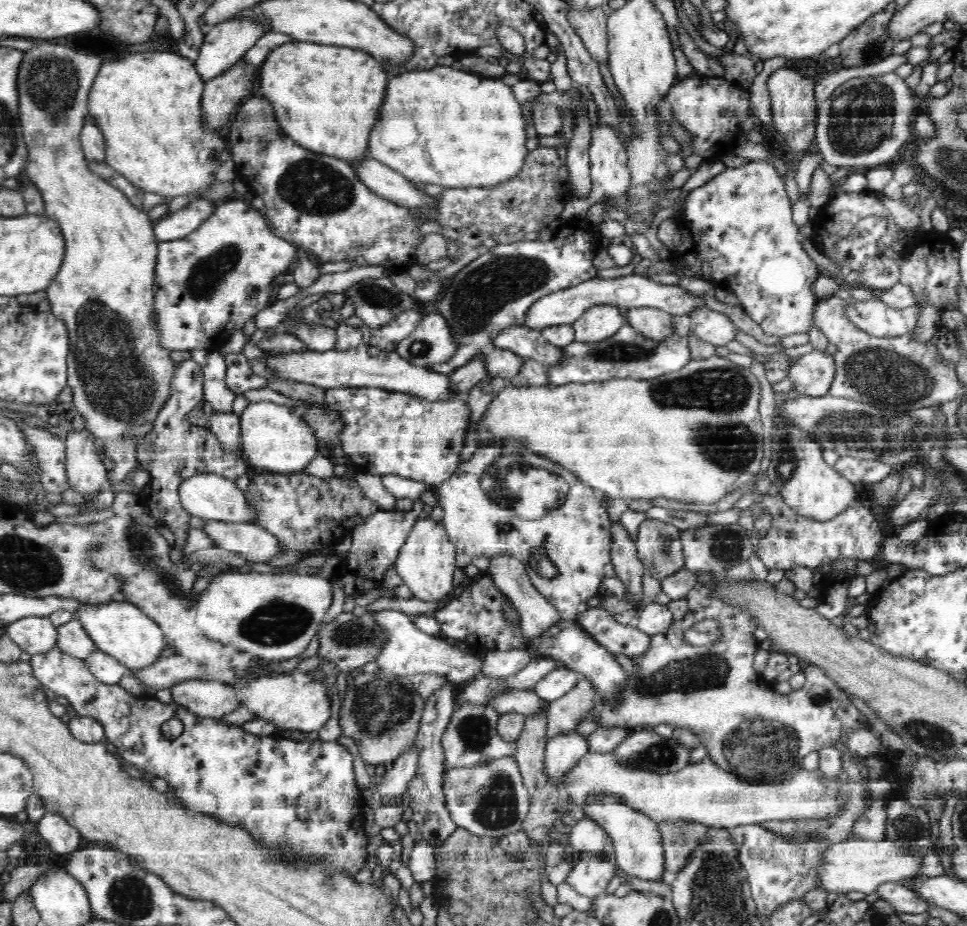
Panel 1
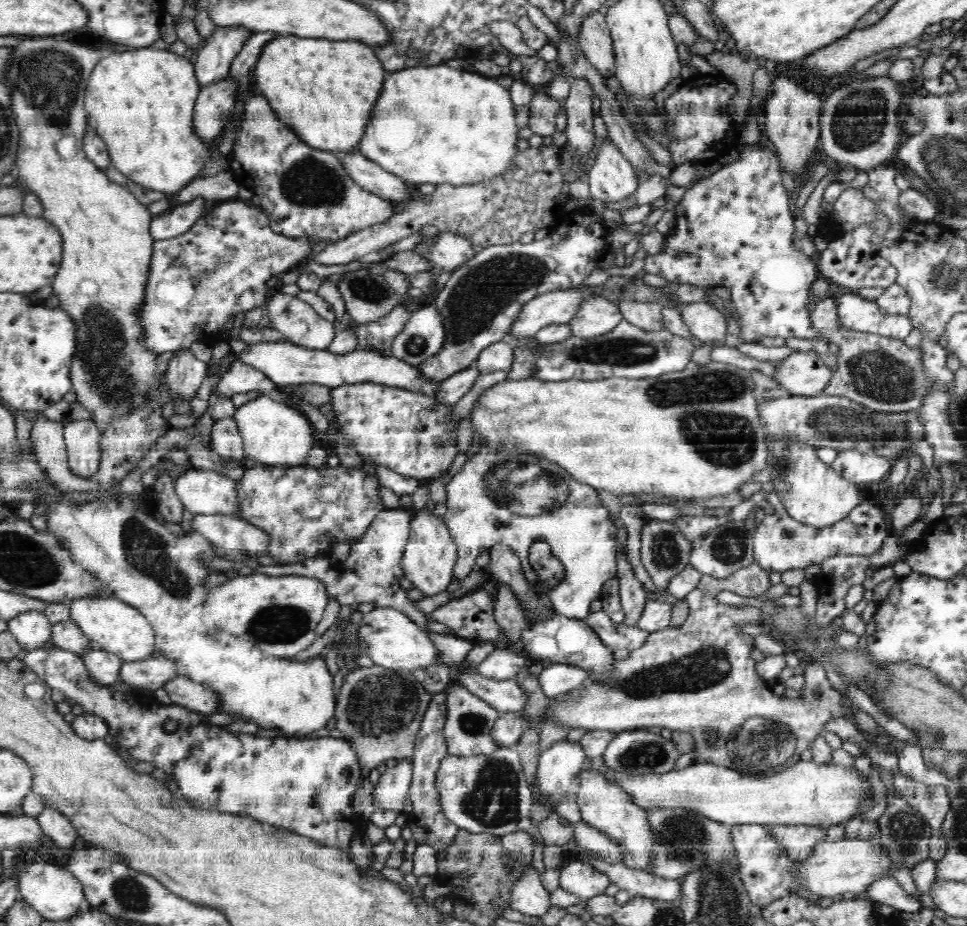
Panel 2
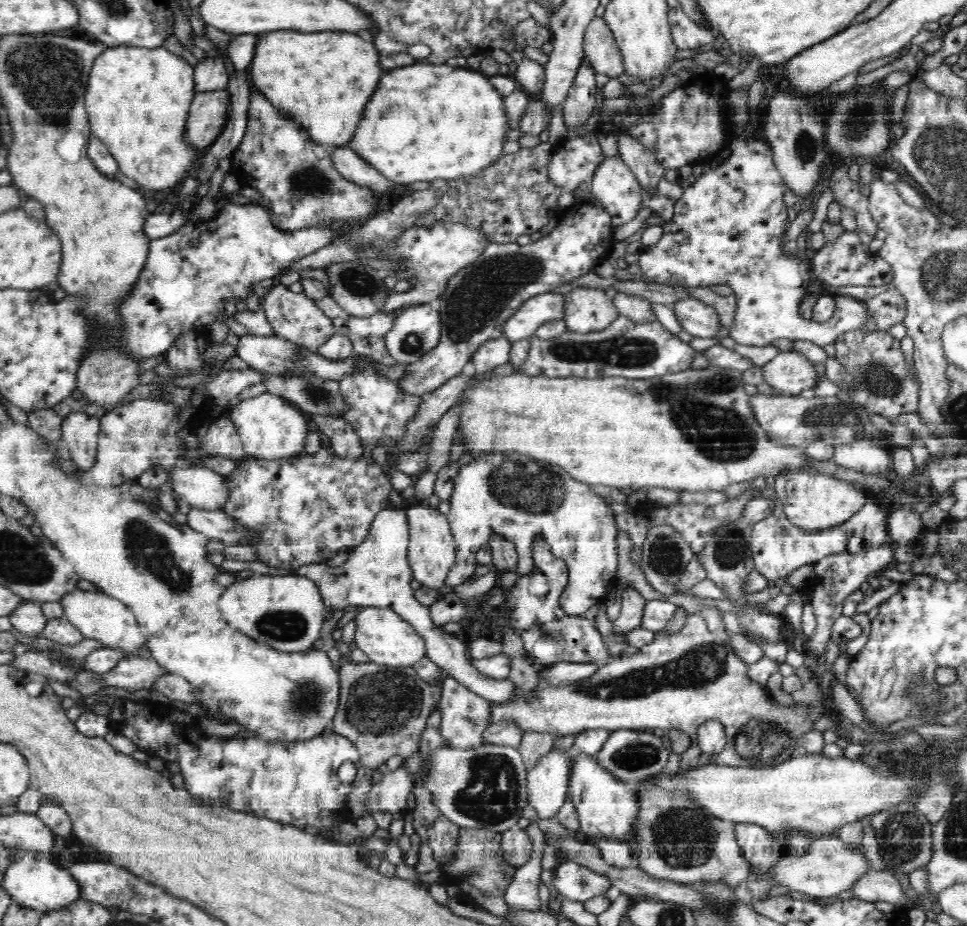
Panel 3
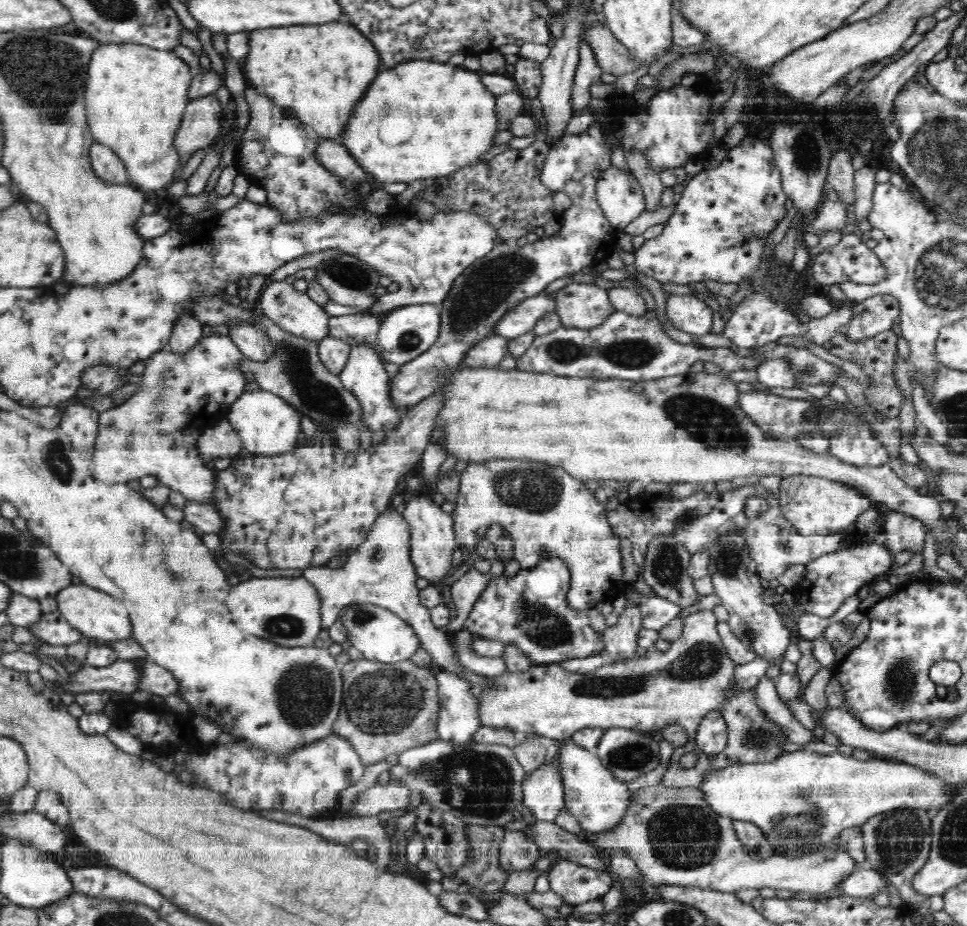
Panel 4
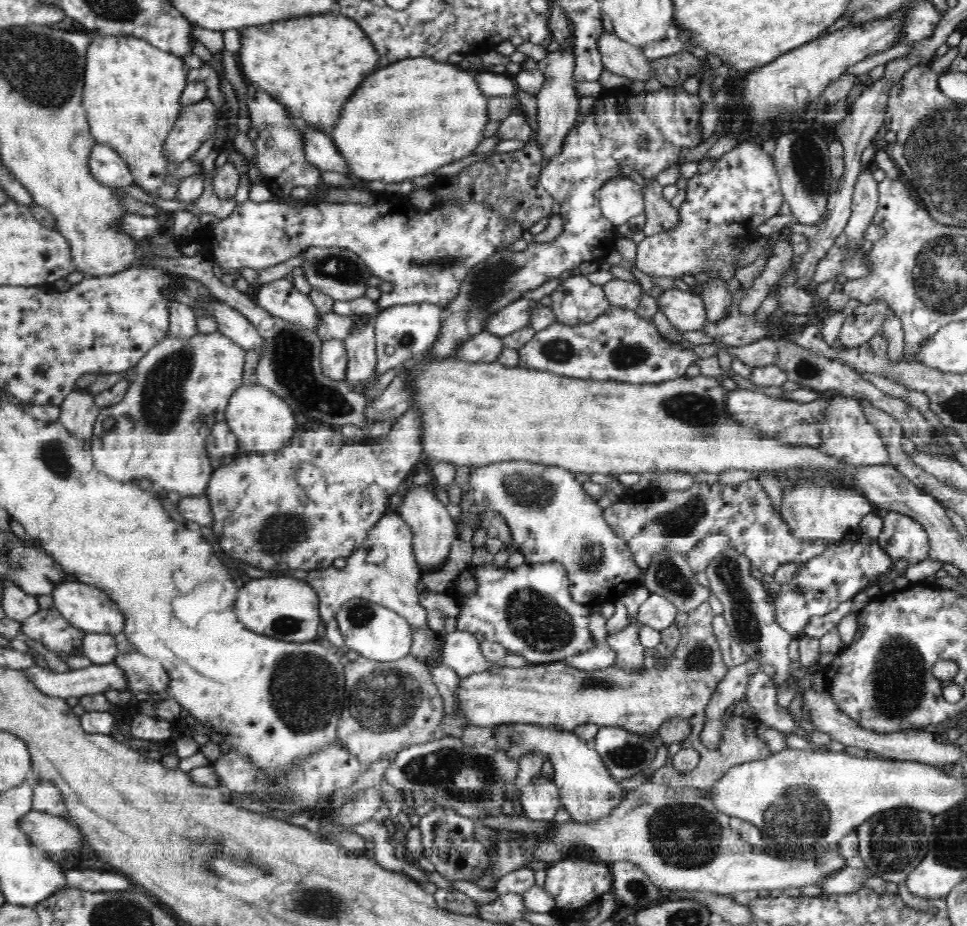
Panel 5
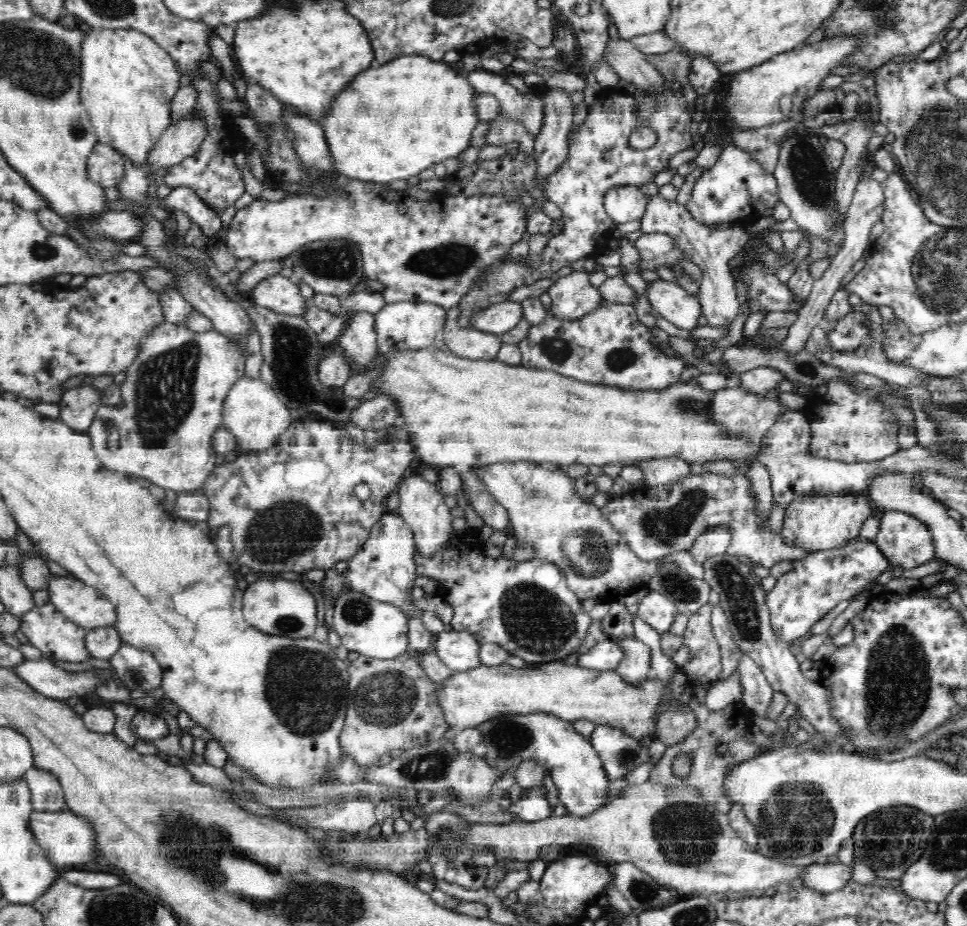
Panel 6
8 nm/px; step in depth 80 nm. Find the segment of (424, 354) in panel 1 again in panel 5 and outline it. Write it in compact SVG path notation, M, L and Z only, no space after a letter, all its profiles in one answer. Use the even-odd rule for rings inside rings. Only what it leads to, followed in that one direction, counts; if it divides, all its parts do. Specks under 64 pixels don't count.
M431 303L393 305L374 316L377 376L385 376L388 370L404 364L412 356L431 350L441 334L444 308Z

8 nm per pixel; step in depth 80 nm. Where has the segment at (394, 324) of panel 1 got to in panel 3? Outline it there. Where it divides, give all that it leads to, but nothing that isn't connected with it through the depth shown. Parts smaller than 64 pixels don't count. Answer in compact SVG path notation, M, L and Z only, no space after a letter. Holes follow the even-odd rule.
M397 312L377 313L362 319L356 317L339 317L333 320L336 334L346 336L353 345L353 353L370 357L385 366L396 366L385 347L385 336L392 328Z

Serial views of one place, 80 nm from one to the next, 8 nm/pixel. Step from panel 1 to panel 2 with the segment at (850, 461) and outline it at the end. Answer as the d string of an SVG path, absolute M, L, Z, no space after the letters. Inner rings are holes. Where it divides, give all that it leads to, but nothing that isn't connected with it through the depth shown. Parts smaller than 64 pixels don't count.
M854 449L840 451L831 464L840 476L857 483L876 482L885 479L892 462L872 453L860 453Z

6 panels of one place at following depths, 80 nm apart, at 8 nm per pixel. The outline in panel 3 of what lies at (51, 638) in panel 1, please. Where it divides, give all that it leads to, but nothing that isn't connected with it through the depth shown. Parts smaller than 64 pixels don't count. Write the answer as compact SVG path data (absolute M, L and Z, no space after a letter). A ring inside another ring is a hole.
M25 601L16 606L16 610L11 612L9 620L20 634L36 639L41 637L41 630L44 629L48 619L44 616L40 602Z

